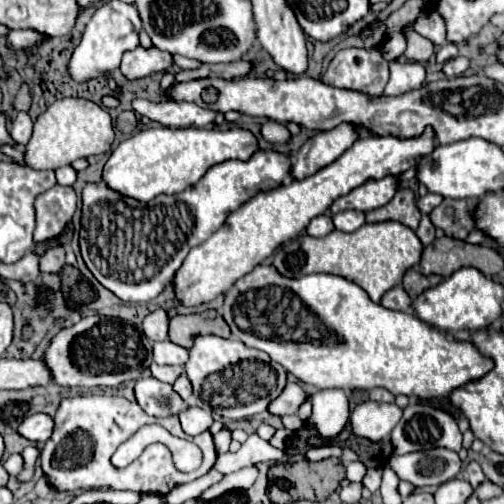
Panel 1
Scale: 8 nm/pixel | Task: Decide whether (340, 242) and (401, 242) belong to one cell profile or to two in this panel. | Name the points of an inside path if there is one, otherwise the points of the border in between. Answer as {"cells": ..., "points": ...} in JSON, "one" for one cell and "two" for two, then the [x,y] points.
{"cells":"one","points":[[372,254]]}

